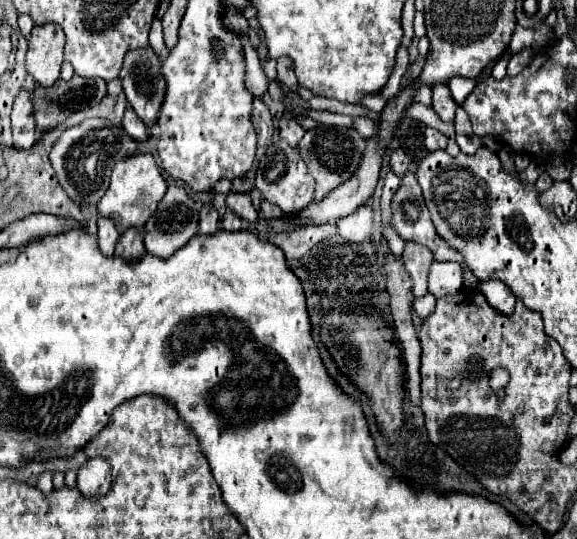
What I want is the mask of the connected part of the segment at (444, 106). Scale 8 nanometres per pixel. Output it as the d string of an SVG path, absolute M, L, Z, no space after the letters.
M440 84L438 88L432 90L432 108L436 110L436 114L438 114L444 122L454 122L458 104L456 104L454 98L450 96L450 90L448 90L446 84Z

